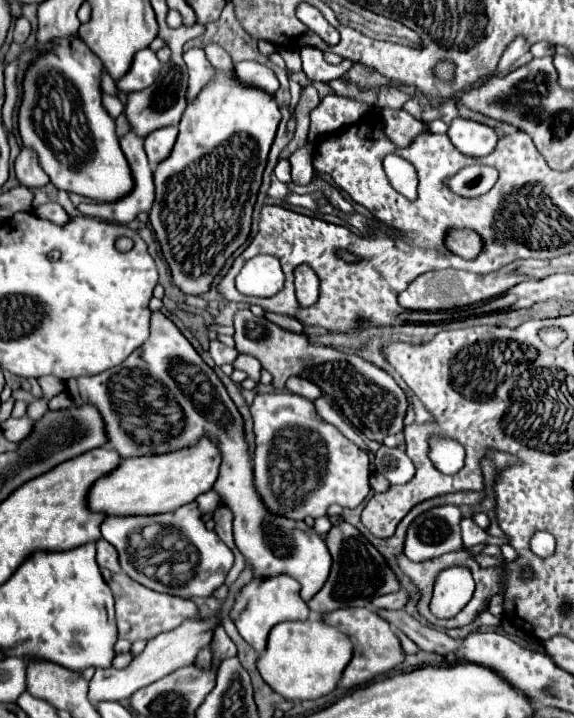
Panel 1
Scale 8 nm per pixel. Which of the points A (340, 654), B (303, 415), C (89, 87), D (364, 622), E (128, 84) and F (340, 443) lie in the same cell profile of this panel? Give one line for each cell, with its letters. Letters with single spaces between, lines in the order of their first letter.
A
B F
C
D
E

